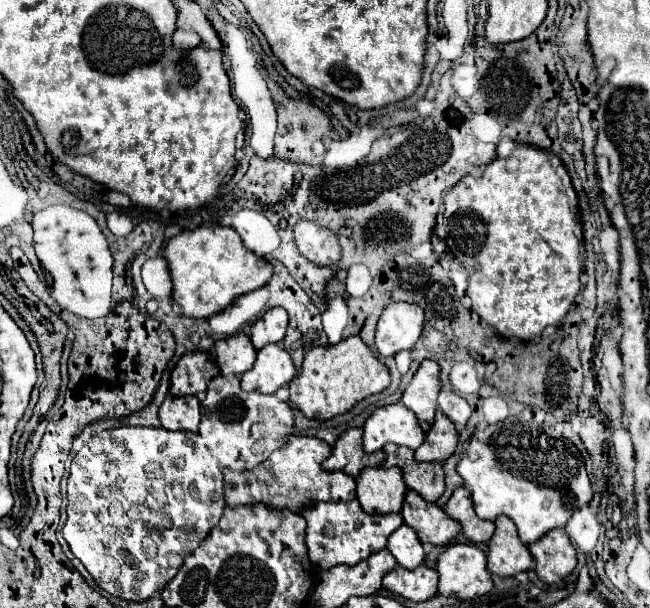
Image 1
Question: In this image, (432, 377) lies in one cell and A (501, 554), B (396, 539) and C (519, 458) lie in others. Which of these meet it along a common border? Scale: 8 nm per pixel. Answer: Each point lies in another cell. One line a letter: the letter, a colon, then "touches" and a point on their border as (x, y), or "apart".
A: apart
B: apart
C: apart

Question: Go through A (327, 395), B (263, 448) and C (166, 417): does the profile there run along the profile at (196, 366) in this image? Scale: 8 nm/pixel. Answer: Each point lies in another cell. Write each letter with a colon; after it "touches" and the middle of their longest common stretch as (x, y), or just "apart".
A: apart
B: touches (209, 381)
C: touches (182, 395)

